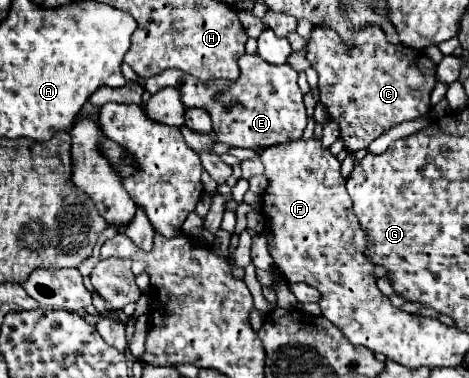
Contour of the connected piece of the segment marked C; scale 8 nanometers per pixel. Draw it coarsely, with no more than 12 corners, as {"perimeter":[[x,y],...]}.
{"perimeter":[[314,26],[308,60],[346,150],[430,112],[436,66],[368,26]]}

